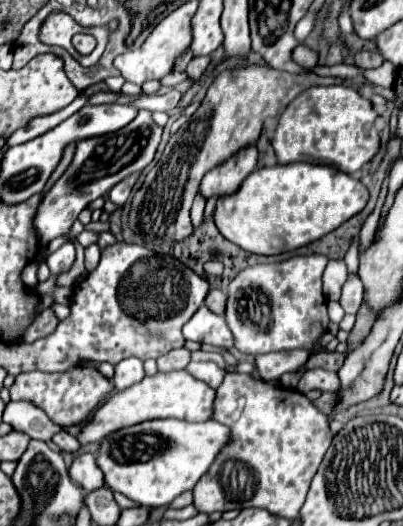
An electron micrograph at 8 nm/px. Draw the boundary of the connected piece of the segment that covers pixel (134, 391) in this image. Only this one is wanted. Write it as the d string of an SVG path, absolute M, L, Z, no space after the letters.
M185 370L167 372L167 374L157 372L155 376L145 376L139 384L127 388L125 392L113 392L113 394L97 408L97 412L87 420L87 426L85 426L83 432L79 434L79 442L81 442L81 444L97 442L97 440L103 440L105 436L109 436L111 432L117 432L119 428L133 426L133 424L139 424L139 422L145 422L145 420L153 420L153 418L177 418L177 420L185 420L185 422L205 422L205 420L213 418L215 396L217 396L217 392L215 392L209 384L205 384L203 380L197 380L195 376L187 374Z

